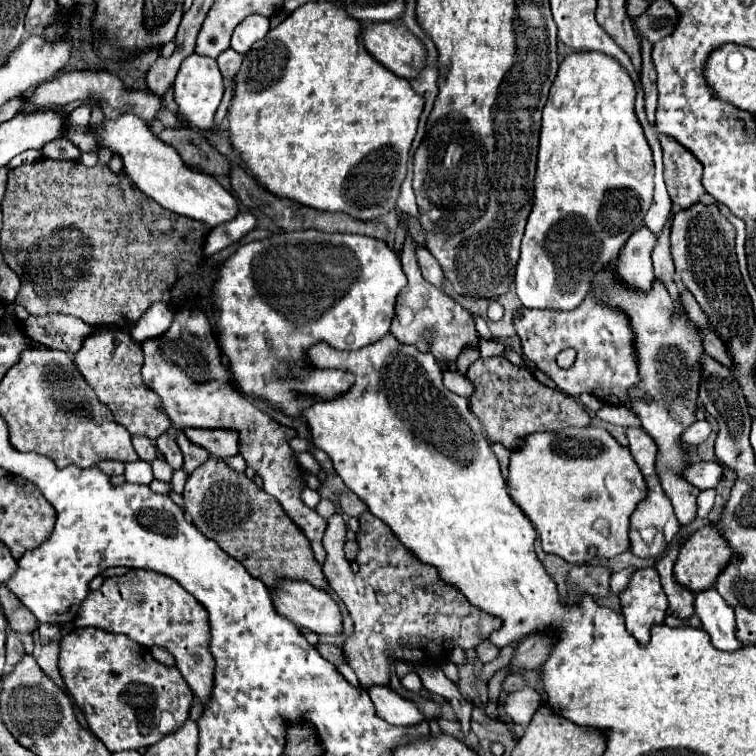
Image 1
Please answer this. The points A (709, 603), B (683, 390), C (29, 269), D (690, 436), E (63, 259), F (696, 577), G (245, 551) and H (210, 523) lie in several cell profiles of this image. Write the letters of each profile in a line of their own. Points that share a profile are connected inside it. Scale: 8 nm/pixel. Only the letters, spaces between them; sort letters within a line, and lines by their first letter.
A
B
C E
D
F
G H

